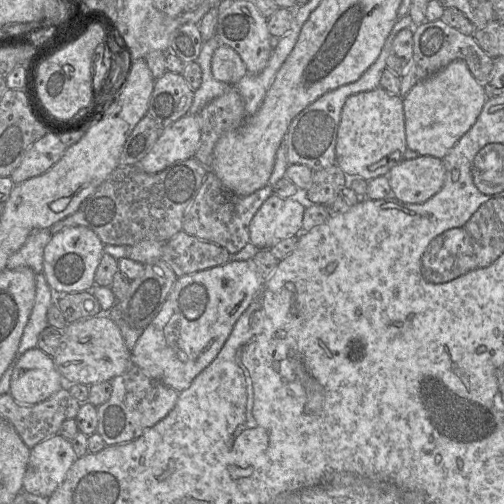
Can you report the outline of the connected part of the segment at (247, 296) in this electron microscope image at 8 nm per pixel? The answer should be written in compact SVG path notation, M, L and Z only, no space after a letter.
M252 259L230 260L219 266L178 277L160 311L143 330L131 350L133 364L148 377L179 393L188 388L194 378L218 355L233 326L261 288L263 280Z

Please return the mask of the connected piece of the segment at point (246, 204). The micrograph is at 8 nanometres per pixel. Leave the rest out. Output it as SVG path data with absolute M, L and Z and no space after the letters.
M209 170L197 195L186 210L182 230L199 239L217 244L230 254L235 254L250 241L250 222L262 203L272 194L272 187L267 184L248 196L239 196L226 188Z

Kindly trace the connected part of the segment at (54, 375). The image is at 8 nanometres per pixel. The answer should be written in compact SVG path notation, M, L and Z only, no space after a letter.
M34 347L27 350L15 365L9 393L20 405L35 405L66 385L53 357Z

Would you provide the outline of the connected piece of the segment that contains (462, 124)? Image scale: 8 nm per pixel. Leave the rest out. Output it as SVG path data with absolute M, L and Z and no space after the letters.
M461 59L453 60L442 70L419 81L403 97L407 147L419 155L430 155L443 159L475 123L486 100L484 86L474 78L467 63Z

